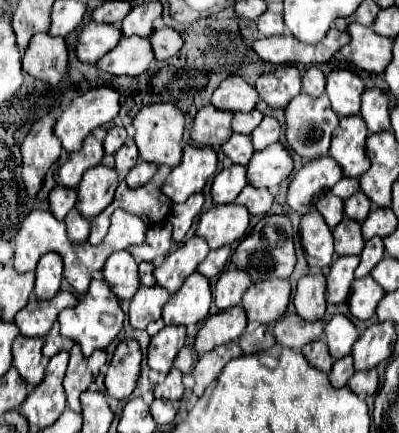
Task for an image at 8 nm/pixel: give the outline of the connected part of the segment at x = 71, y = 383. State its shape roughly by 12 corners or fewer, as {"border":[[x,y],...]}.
{"border":[[79,346],[69,354],[63,380],[67,406],[81,412],[79,396],[105,364],[103,350],[83,358]]}

